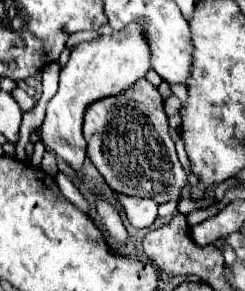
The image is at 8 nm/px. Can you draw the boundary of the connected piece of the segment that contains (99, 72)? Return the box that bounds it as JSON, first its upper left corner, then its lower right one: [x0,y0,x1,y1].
[40,25,150,169]

